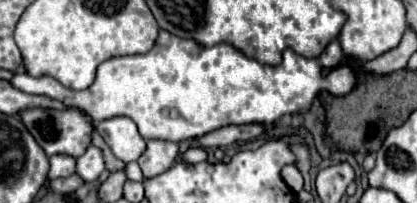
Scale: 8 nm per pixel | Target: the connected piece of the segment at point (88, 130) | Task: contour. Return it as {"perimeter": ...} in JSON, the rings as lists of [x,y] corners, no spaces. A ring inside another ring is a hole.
{"perimeter":[[[25,108],[19,112],[21,122],[29,130],[29,134],[35,138],[35,142],[45,150],[47,156],[53,154],[69,154],[73,158],[81,156],[87,146],[91,144],[91,134],[95,130],[95,124],[89,114],[77,110],[77,108],[65,108],[65,110],[53,110],[53,108]]]}

